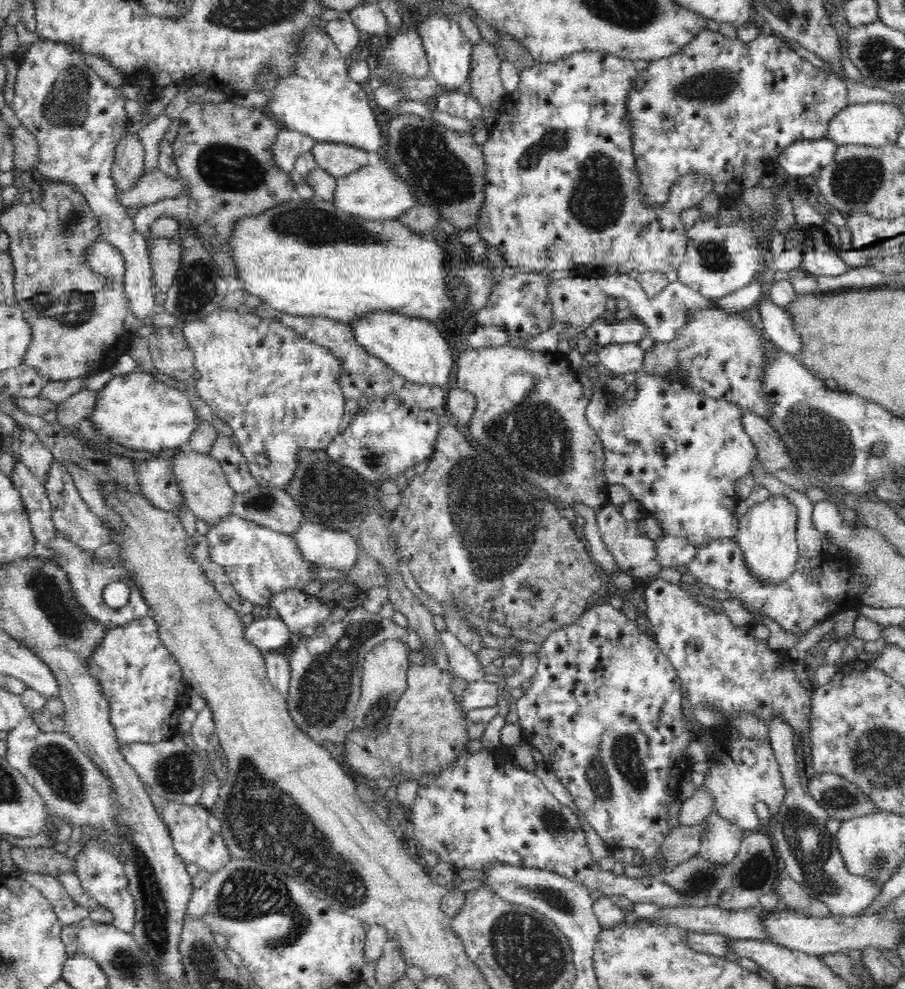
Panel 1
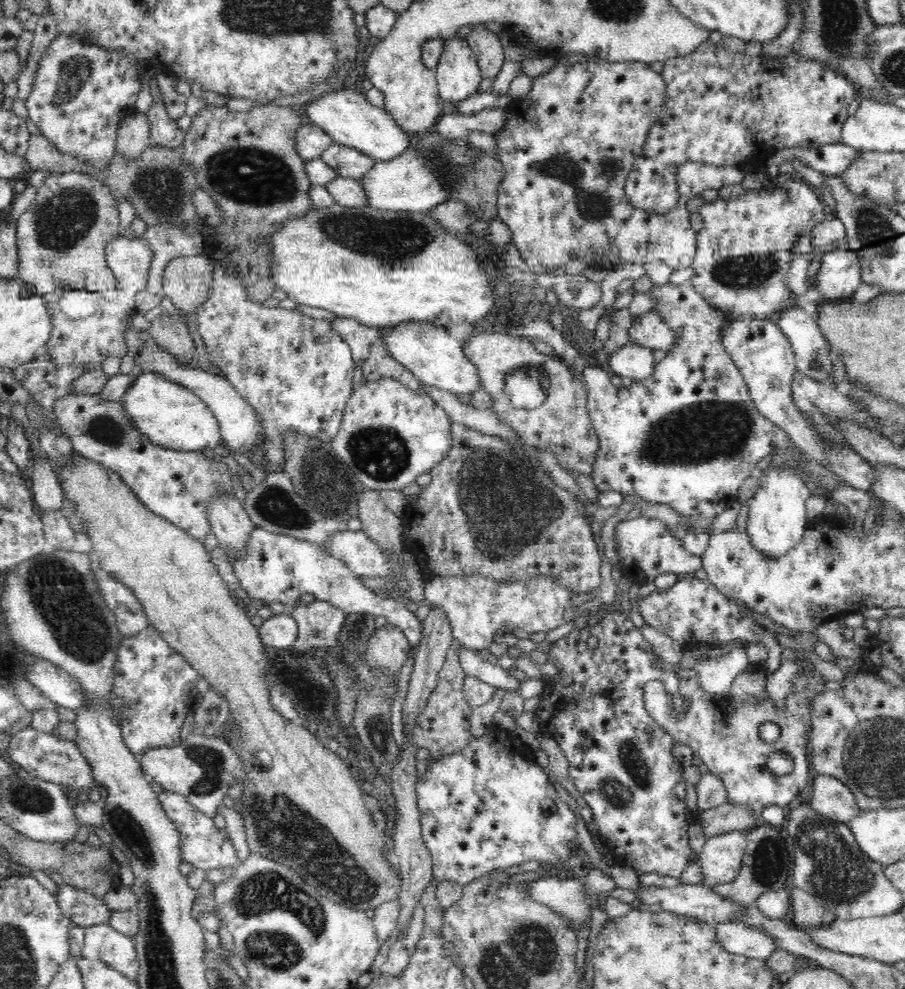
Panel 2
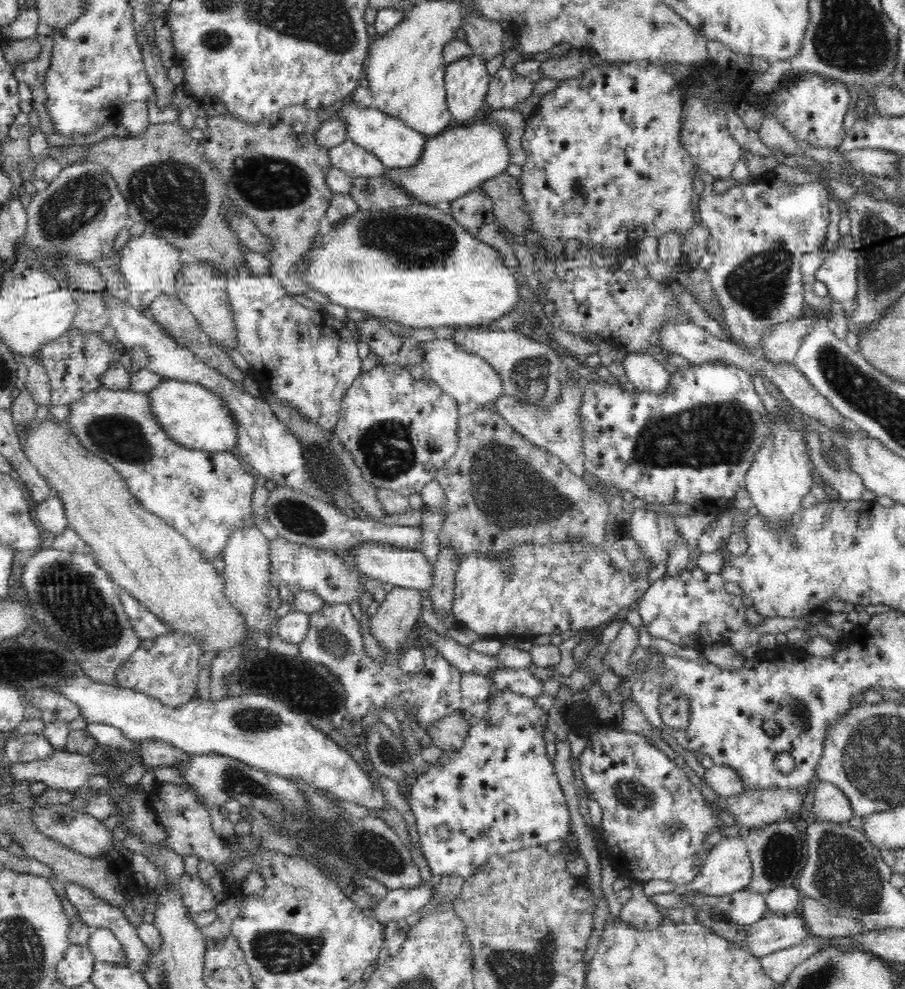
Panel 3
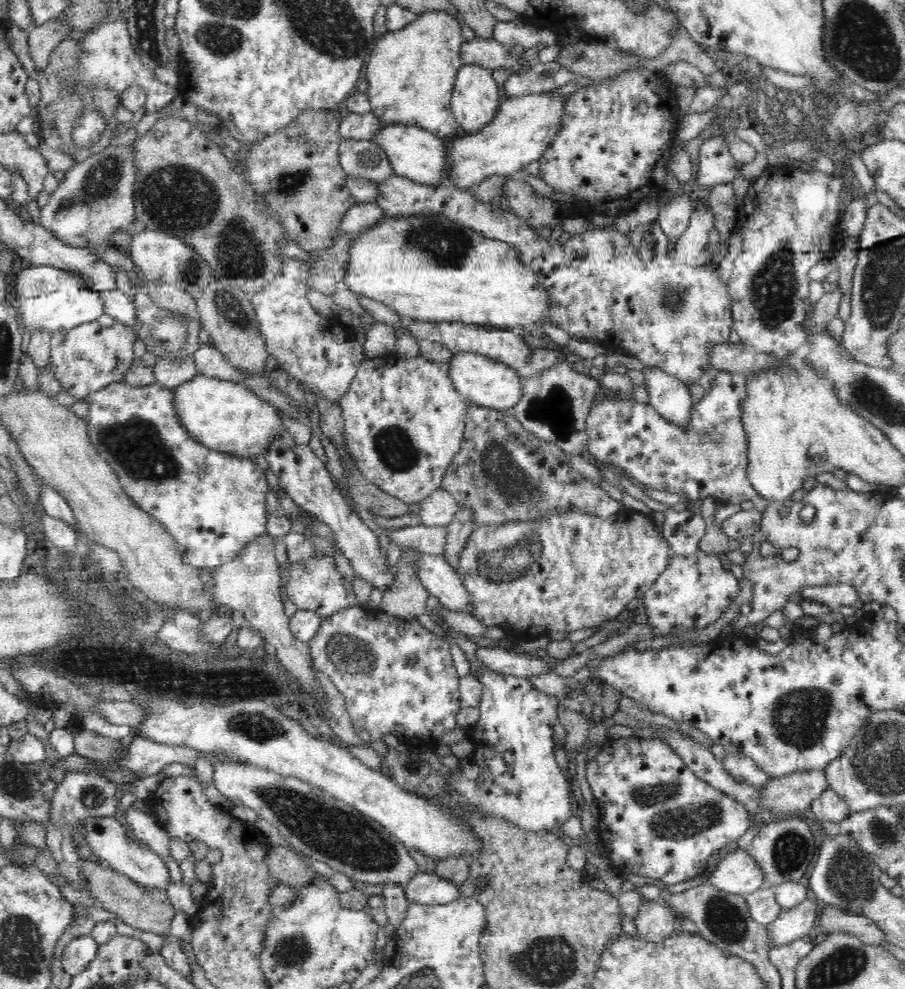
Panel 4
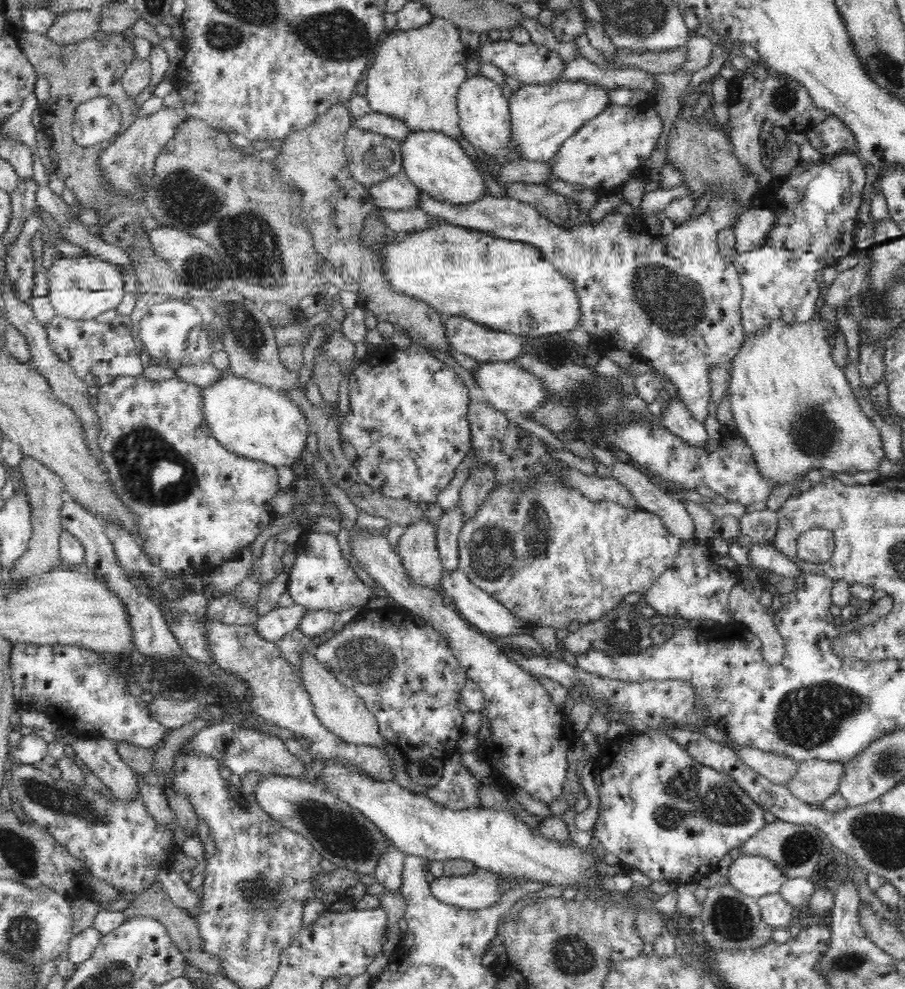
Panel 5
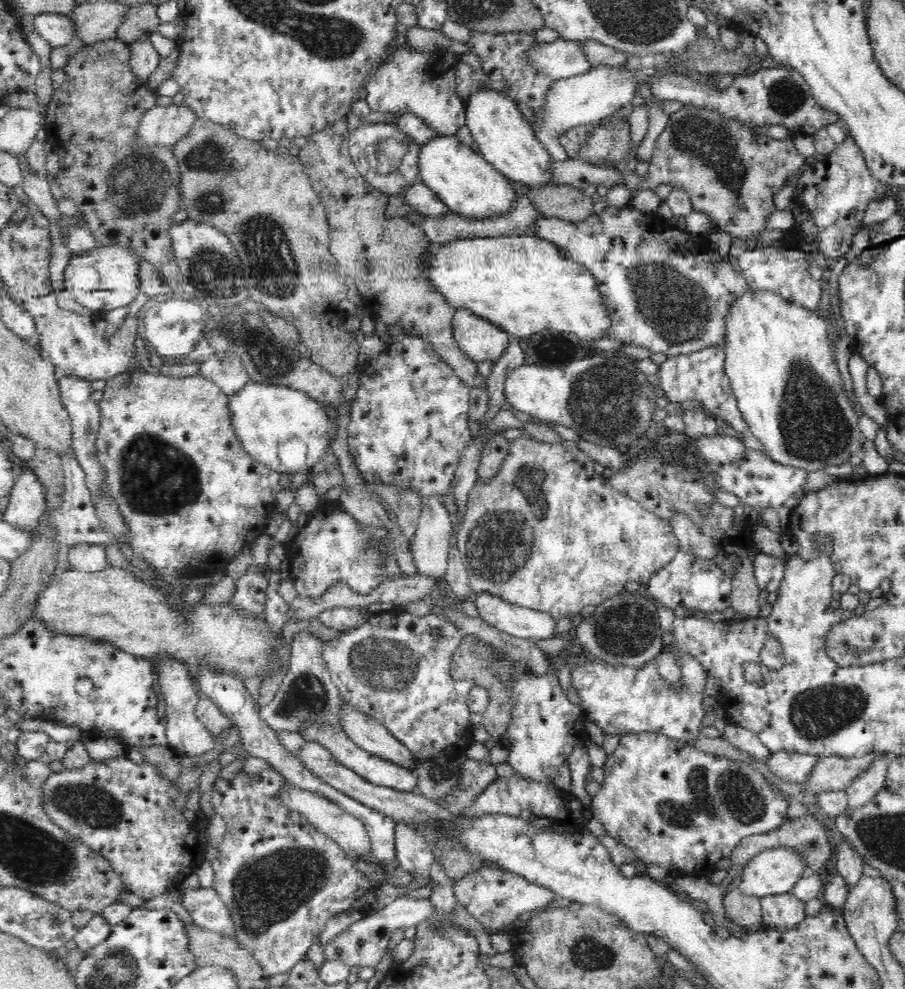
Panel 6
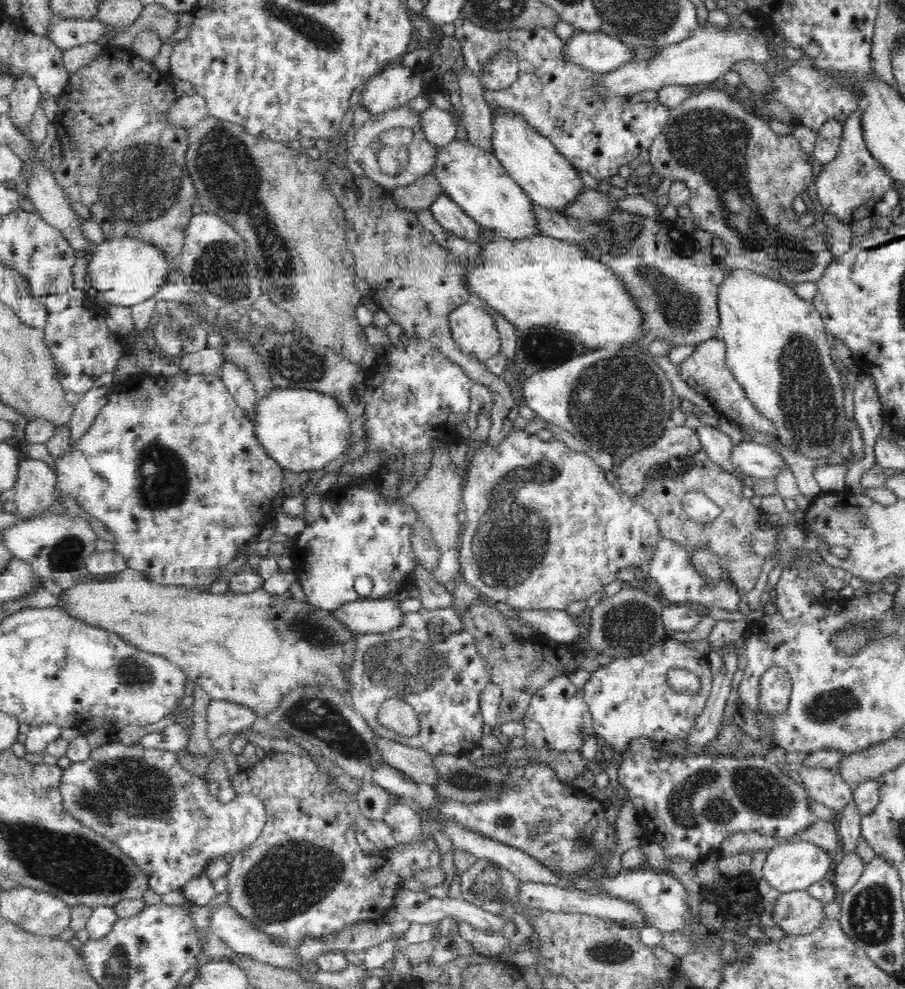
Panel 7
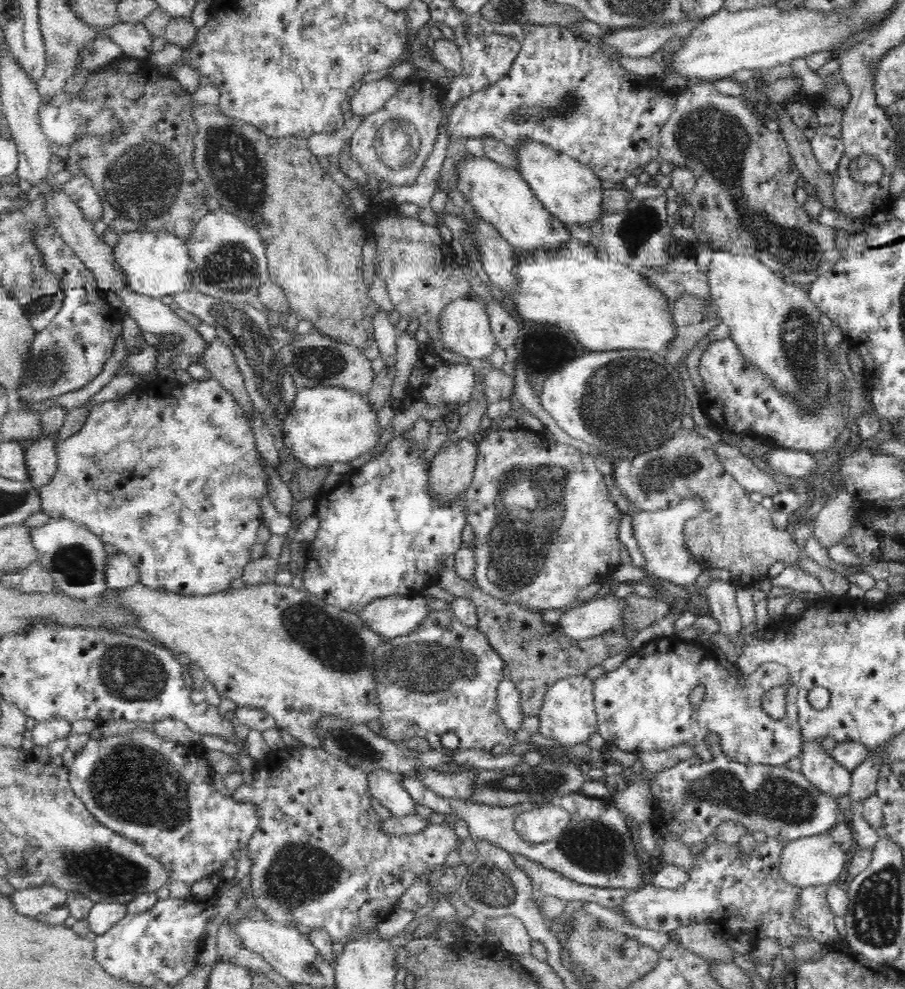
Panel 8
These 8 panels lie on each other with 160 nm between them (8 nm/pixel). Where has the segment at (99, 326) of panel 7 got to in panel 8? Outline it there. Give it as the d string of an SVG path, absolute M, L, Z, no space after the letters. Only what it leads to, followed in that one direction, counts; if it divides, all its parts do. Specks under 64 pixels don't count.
M68 289L62 310L44 330L38 331L28 346L22 380L16 390L18 403L36 405L81 390L104 371L122 331L122 315L102 297L104 291Z

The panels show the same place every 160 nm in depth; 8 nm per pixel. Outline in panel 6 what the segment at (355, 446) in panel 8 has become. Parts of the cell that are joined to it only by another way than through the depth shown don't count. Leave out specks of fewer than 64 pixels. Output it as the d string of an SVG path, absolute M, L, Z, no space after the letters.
M250 381L242 391L230 398L238 439L242 441L244 449L252 458L269 466L273 471L288 474L303 473L318 464L326 452L330 452L335 435L333 432L335 422L332 422L328 408L309 394L286 386L264 385Z

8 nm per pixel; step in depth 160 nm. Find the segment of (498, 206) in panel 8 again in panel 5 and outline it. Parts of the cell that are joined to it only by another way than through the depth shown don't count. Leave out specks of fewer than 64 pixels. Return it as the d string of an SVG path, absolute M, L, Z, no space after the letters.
M414 131L397 150L402 160L402 168L408 173L410 180L434 200L472 205L489 194L483 173L478 172L472 157L462 149L458 138L446 136L444 133Z

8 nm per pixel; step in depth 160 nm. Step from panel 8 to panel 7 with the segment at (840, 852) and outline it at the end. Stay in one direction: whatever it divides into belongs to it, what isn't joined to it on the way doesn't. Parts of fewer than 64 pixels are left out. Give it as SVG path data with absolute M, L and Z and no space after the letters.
M782 841L780 845L768 850L762 878L767 881L768 885L781 893L807 890L816 882L825 880L826 874L829 874L830 870L832 871L832 860L833 857L814 842Z

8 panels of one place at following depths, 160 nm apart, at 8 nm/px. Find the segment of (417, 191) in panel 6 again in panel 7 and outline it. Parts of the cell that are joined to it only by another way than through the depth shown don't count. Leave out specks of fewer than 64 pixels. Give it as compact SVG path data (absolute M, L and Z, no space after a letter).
M440 194L430 209L434 218L452 234L470 243L476 242L480 247L490 240L484 237L484 227L476 222L448 194Z

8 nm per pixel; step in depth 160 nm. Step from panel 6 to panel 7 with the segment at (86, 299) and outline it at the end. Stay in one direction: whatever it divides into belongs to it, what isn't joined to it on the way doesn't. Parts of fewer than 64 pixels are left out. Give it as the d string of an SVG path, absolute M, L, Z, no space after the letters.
M122 235L120 238L105 239L95 246L94 258L88 263L92 287L104 302L112 305L134 306L149 298L154 298L158 290L170 283L170 274L179 270L178 262L166 254L161 247L142 239Z

